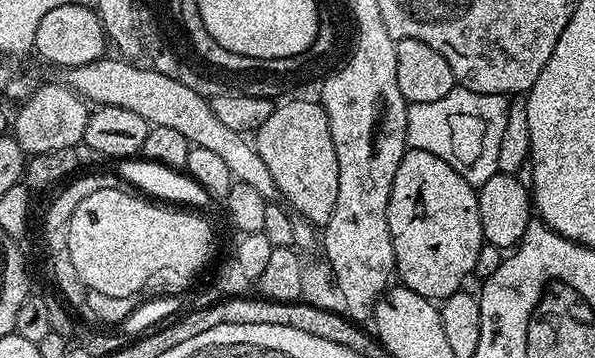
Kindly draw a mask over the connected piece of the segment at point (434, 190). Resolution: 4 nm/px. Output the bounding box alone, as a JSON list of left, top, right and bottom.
[388,148,484,303]

